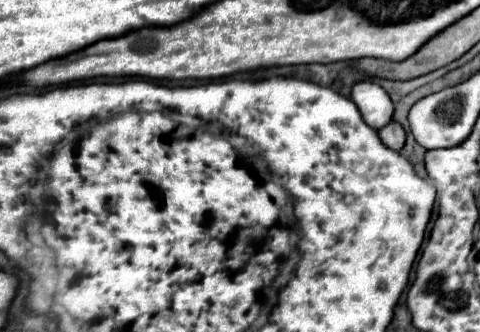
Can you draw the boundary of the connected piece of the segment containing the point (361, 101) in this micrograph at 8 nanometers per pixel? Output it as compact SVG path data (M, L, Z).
M358 81L358 83L354 83L350 97L356 103L362 119L372 129L380 129L392 121L394 105L392 105L388 93L378 83Z

